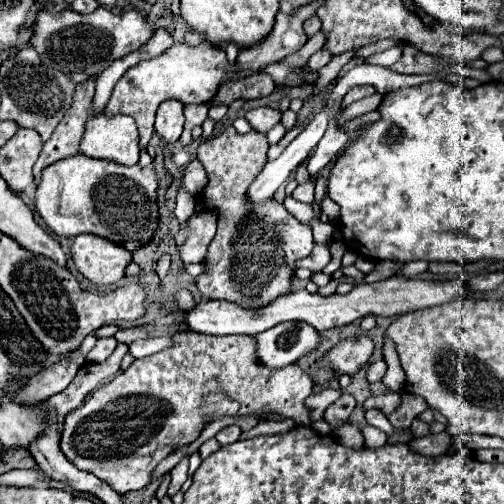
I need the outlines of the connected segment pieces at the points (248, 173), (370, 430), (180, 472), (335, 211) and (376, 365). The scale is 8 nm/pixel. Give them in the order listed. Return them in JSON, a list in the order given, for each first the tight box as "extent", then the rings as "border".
[{"extent":[196,126,314,310],"border":[[[230,126],[218,138],[204,140],[198,148],[198,160],[208,174],[208,184],[198,198],[204,208],[218,212],[218,232],[202,260],[204,272],[196,278],[196,286],[204,296],[236,302],[250,310],[264,308],[264,304],[288,294],[296,260],[309,256],[314,246],[312,228],[298,222],[284,204],[274,198],[252,204],[246,196],[248,186],[268,162],[268,146],[266,134],[254,130],[238,134]]]},{"extent":[362,424,388,448],"border":[[[370,424],[362,426],[362,434],[364,434],[364,444],[370,446],[370,448],[380,448],[380,446],[384,446],[388,442],[388,436],[382,430],[378,430],[378,428],[370,426]]]},{"extent":[168,456,190,496],"border":[[[184,456],[184,458],[174,466],[174,470],[170,472],[170,474],[172,474],[172,482],[170,482],[170,486],[168,486],[168,496],[174,496],[174,494],[182,488],[184,480],[188,478],[188,460],[190,460],[190,456]]]},{"extent":[322,196,340,222],"border":[[[328,196],[322,202],[322,212],[330,218],[330,222],[336,222],[340,218],[340,206],[336,202],[332,202]]]},{"extent":[368,360,386,382],"border":[[[380,360],[380,362],[372,362],[372,364],[368,366],[368,380],[370,380],[370,382],[382,380],[384,374],[386,374],[386,362]]]}]

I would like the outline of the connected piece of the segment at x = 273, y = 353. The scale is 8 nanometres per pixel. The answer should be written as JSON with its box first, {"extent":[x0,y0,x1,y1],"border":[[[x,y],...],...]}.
{"extent":[256,320,322,368],"border":[[[292,320],[292,324],[276,324],[276,328],[260,332],[256,340],[260,362],[270,368],[282,368],[316,350],[322,344],[322,332],[312,324]]]}

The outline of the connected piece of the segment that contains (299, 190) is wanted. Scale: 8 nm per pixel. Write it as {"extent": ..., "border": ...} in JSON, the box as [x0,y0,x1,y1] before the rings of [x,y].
{"extent":[292,180,314,204],"border":[[[308,180],[306,184],[296,186],[296,190],[292,192],[292,196],[294,196],[296,200],[302,200],[302,202],[312,204],[312,202],[314,202],[314,184]]]}

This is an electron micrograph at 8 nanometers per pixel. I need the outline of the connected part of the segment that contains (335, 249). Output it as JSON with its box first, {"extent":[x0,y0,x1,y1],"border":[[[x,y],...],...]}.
{"extent":[324,241,348,276],"border":[[[335,241],[329,244],[329,250],[332,254],[332,260],[324,268],[324,273],[332,276],[332,272],[336,272],[336,270],[341,267],[342,257],[348,249],[341,241]]]}

